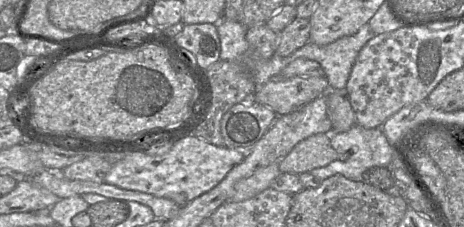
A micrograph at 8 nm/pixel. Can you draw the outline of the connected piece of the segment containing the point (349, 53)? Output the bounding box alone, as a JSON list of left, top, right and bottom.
[284,23,375,92]

